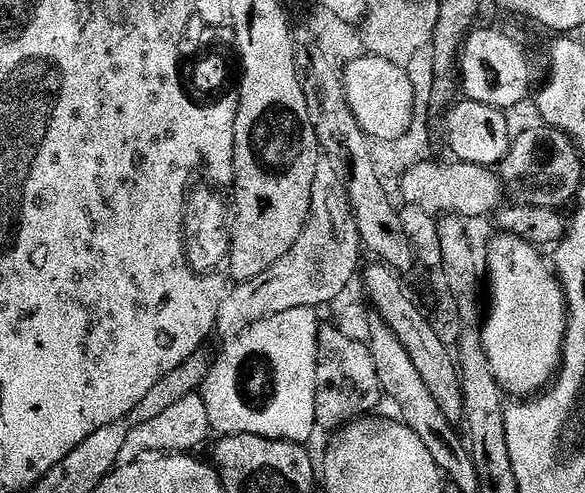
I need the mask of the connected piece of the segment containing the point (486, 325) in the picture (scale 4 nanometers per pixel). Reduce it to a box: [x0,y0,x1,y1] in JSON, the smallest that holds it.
[481,236,567,398]

